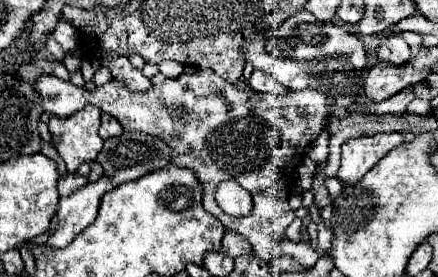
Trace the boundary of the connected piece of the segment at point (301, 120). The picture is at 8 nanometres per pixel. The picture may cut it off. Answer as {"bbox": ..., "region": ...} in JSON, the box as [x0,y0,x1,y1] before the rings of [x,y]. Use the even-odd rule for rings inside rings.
{"bbox":[35,70,335,240],"region":[[[197,70],[193,74],[181,74],[175,80],[163,74],[157,74],[151,78],[151,88],[145,92],[135,92],[117,78],[111,78],[103,86],[97,86],[93,92],[77,88],[75,84],[61,80],[57,76],[39,78],[35,86],[37,86],[37,92],[41,94],[41,106],[49,114],[65,118],[81,110],[85,104],[93,104],[101,112],[115,116],[121,122],[125,132],[141,130],[169,142],[169,146],[173,146],[173,154],[177,154],[177,166],[191,168],[201,180],[205,210],[211,212],[215,218],[219,218],[225,224],[225,228],[243,234],[247,240],[283,240],[285,238],[285,228],[295,218],[295,212],[289,208],[289,194],[285,190],[285,188],[291,188],[293,166],[297,164],[299,158],[307,154],[309,146],[317,140],[317,136],[325,126],[327,116],[333,112],[333,106],[335,106],[333,98],[314,90],[288,91],[283,96],[273,96],[267,92],[255,92],[241,80],[231,84],[219,78],[213,70]],[[179,106],[183,114],[175,116]],[[223,180],[235,180],[251,194],[253,212],[249,216],[233,218],[233,216],[227,216],[217,206],[215,188]]]}

